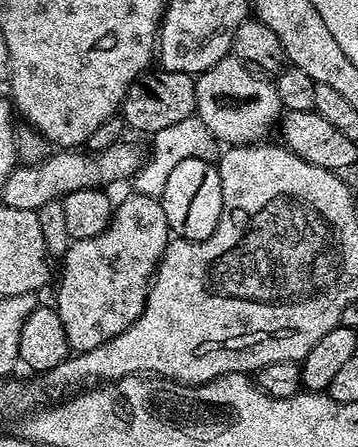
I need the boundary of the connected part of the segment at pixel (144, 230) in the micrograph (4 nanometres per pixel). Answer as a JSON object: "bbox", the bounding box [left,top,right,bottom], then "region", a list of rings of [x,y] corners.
{"bbox":[56,192,172,353],"region":[[[131,192],[129,196],[113,206],[110,221],[98,235],[71,240],[66,253],[60,258],[62,278],[58,281],[56,308],[60,323],[64,323],[64,335],[68,335],[68,343],[74,353],[87,353],[92,351],[92,347],[100,347],[100,343],[108,343],[108,339],[116,339],[116,335],[128,331],[128,327],[140,319],[154,273],[166,244],[172,240],[161,200],[136,192]]]}

